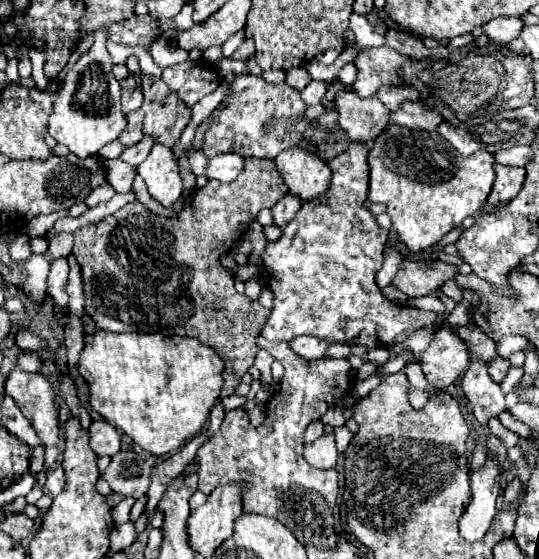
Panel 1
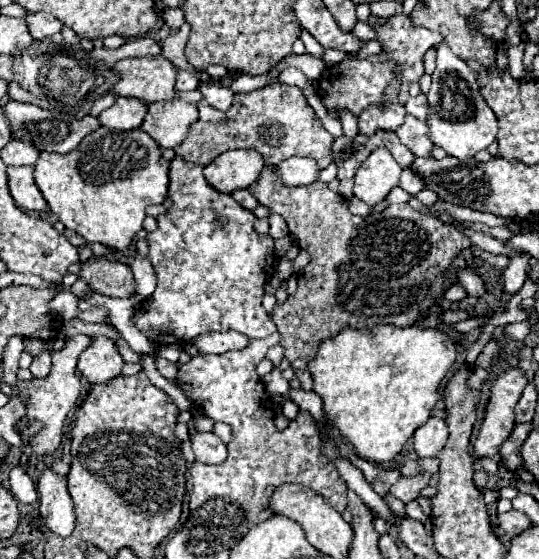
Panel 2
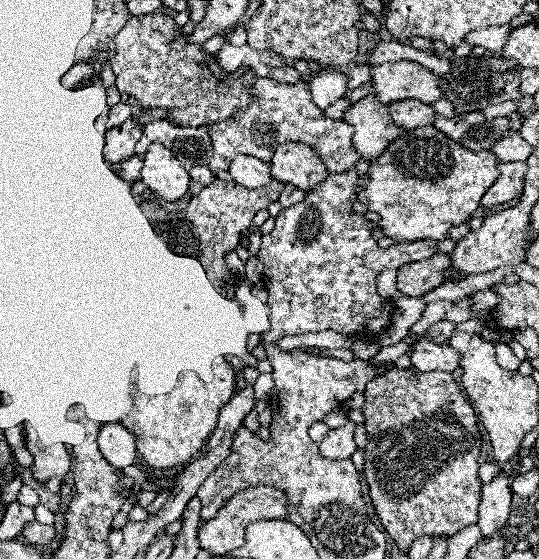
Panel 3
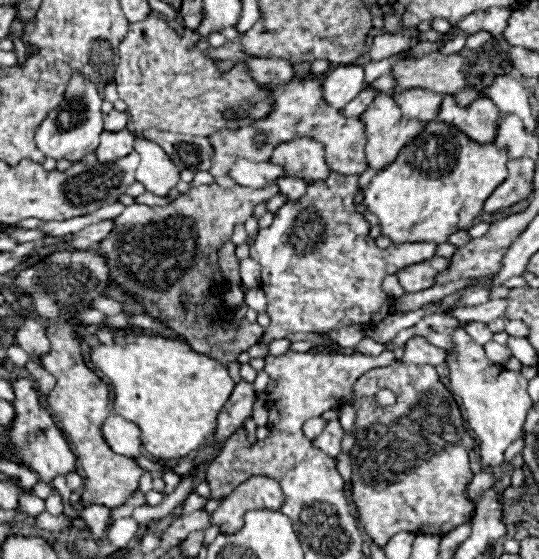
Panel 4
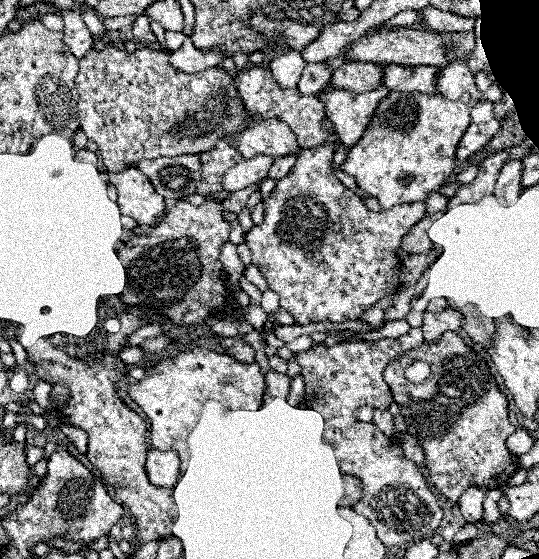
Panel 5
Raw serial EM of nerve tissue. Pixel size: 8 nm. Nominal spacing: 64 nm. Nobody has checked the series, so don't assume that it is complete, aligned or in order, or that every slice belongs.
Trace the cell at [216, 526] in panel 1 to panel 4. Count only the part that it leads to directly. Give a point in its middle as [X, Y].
[257, 493]

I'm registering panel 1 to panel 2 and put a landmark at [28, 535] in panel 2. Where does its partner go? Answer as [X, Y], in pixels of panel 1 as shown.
[507, 543]

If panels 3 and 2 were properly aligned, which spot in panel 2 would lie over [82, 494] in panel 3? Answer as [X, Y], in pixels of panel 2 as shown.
[463, 485]

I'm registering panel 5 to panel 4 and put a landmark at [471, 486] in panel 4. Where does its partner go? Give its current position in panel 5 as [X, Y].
[514, 436]

